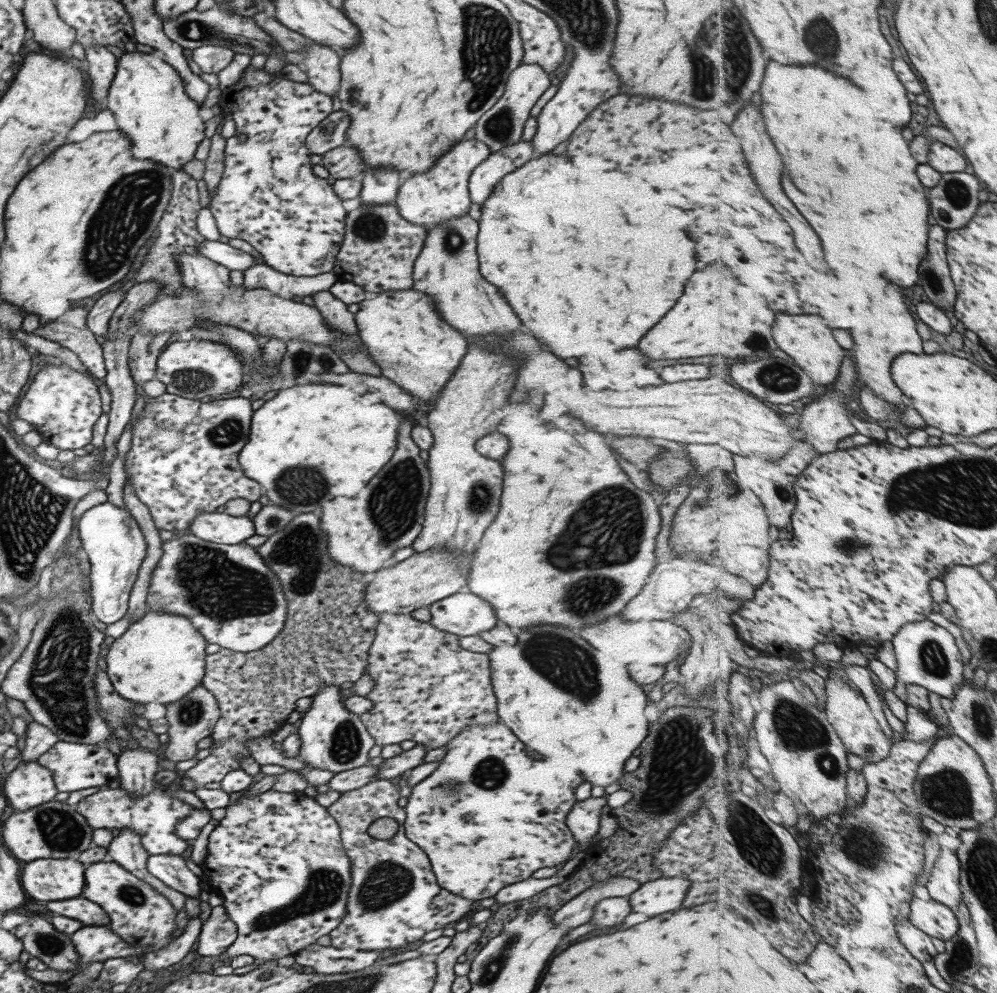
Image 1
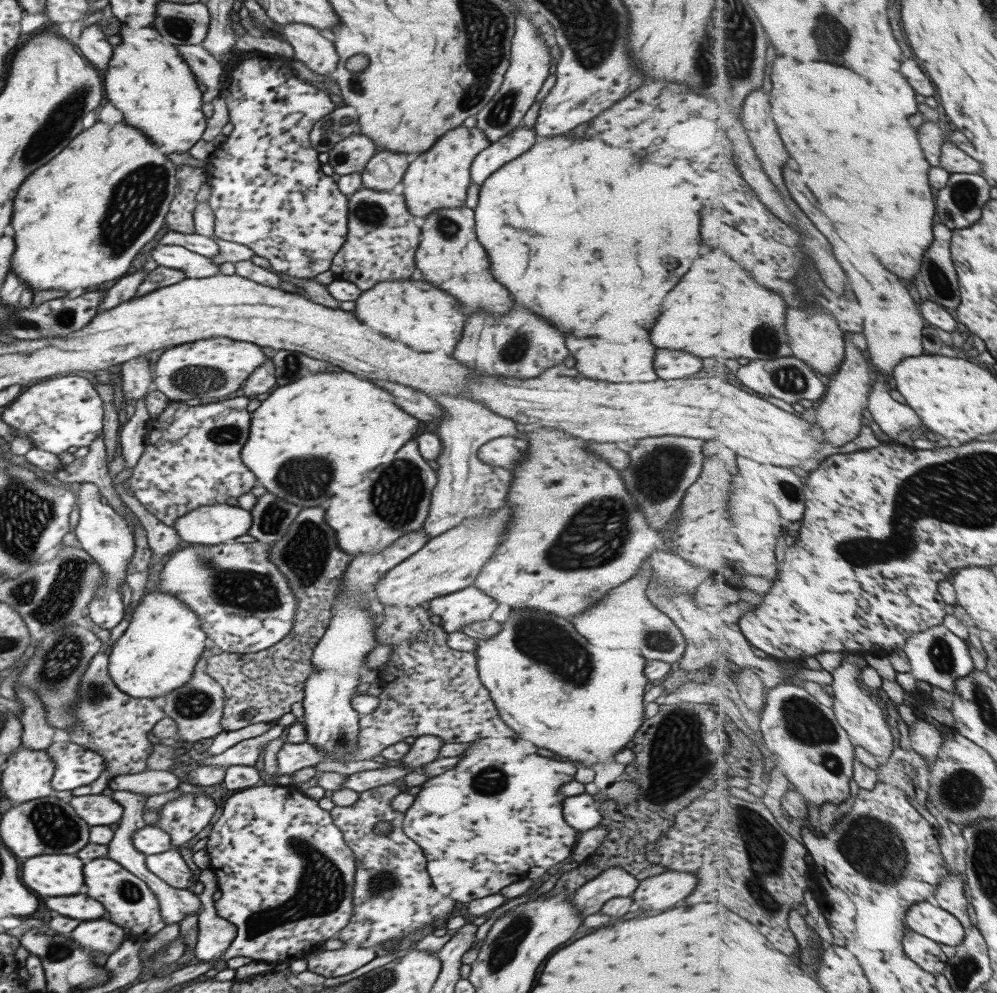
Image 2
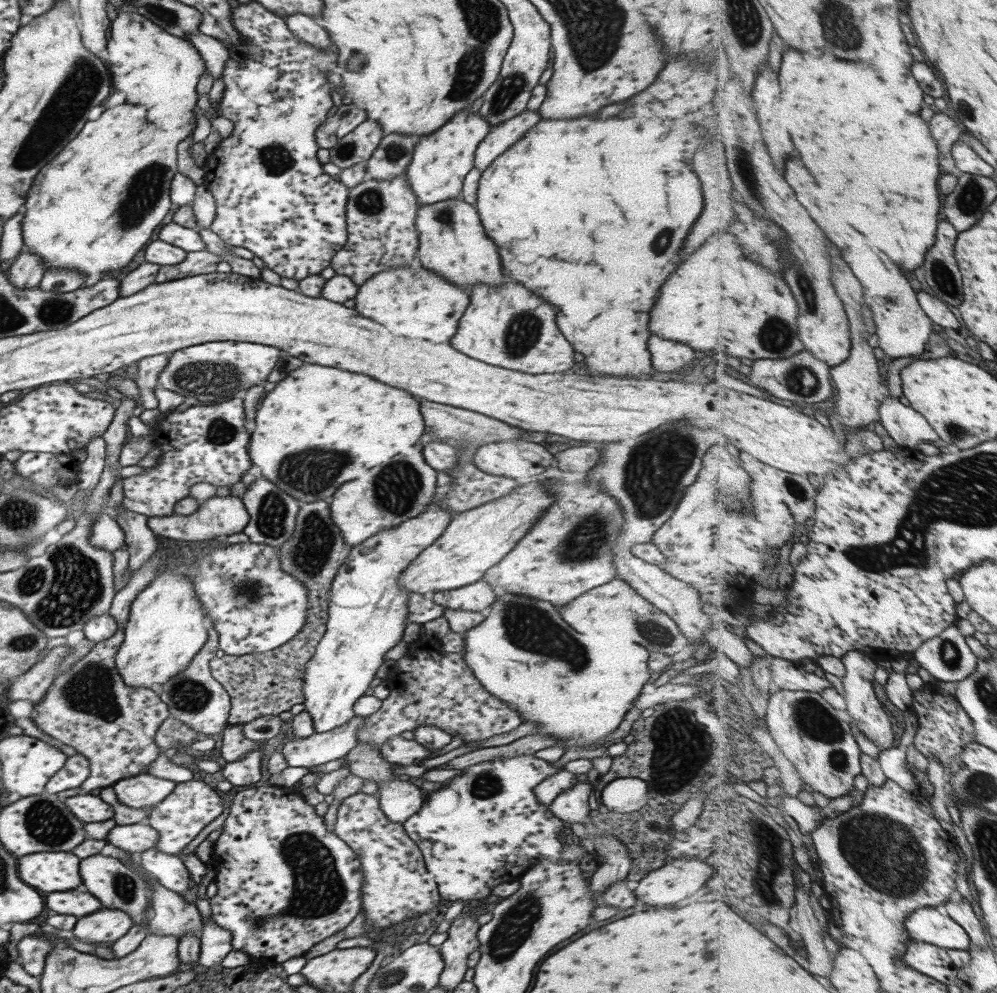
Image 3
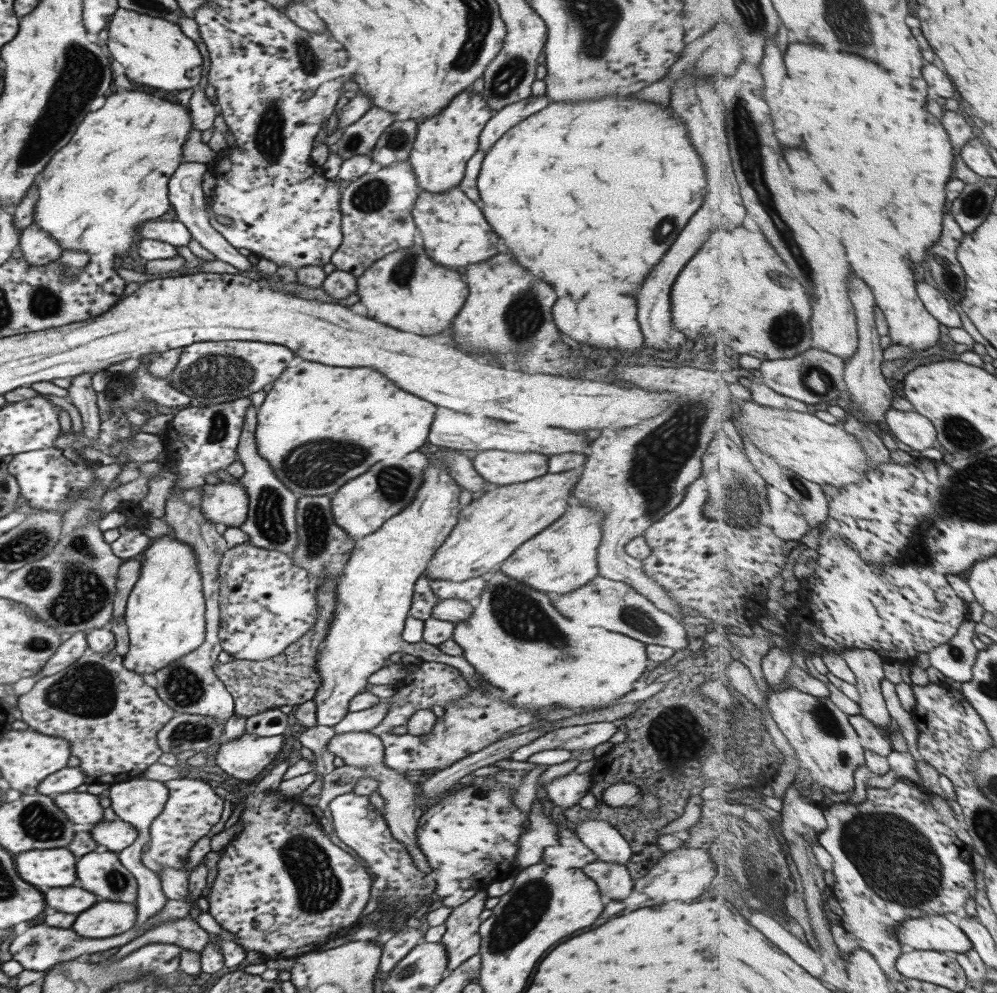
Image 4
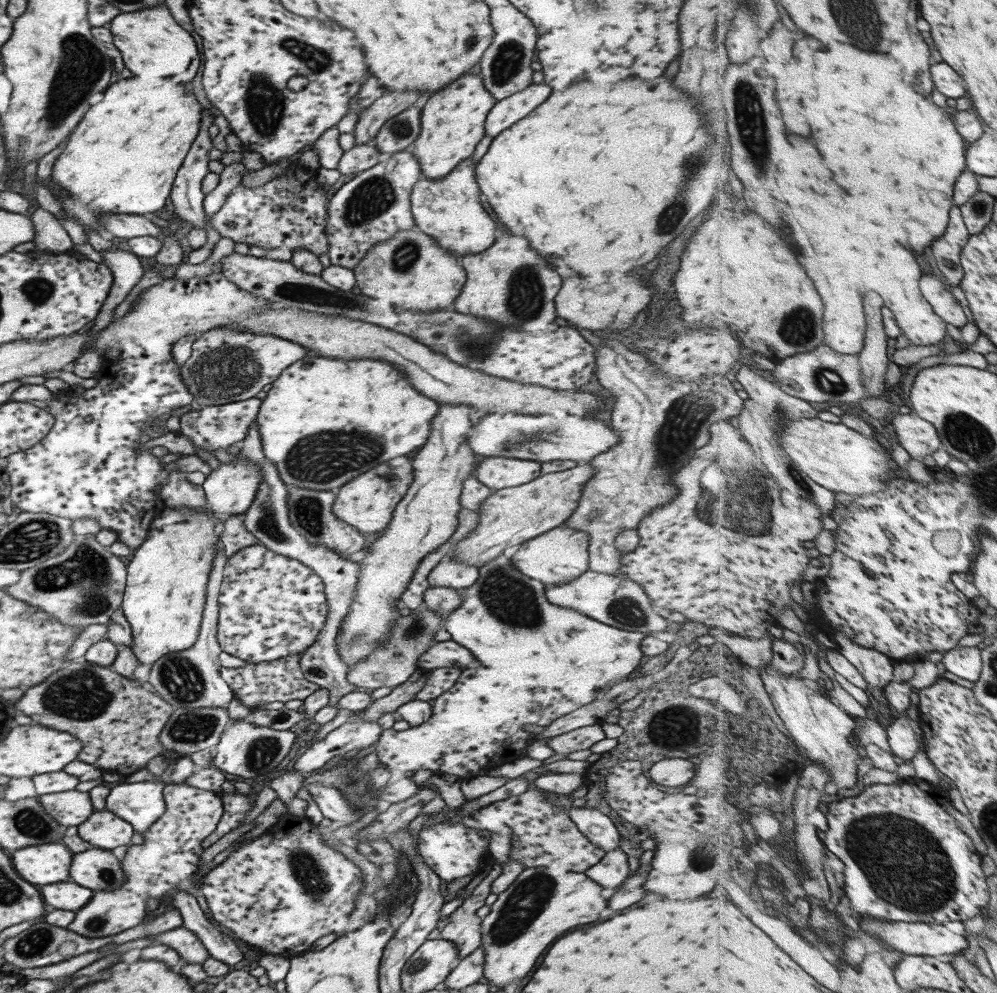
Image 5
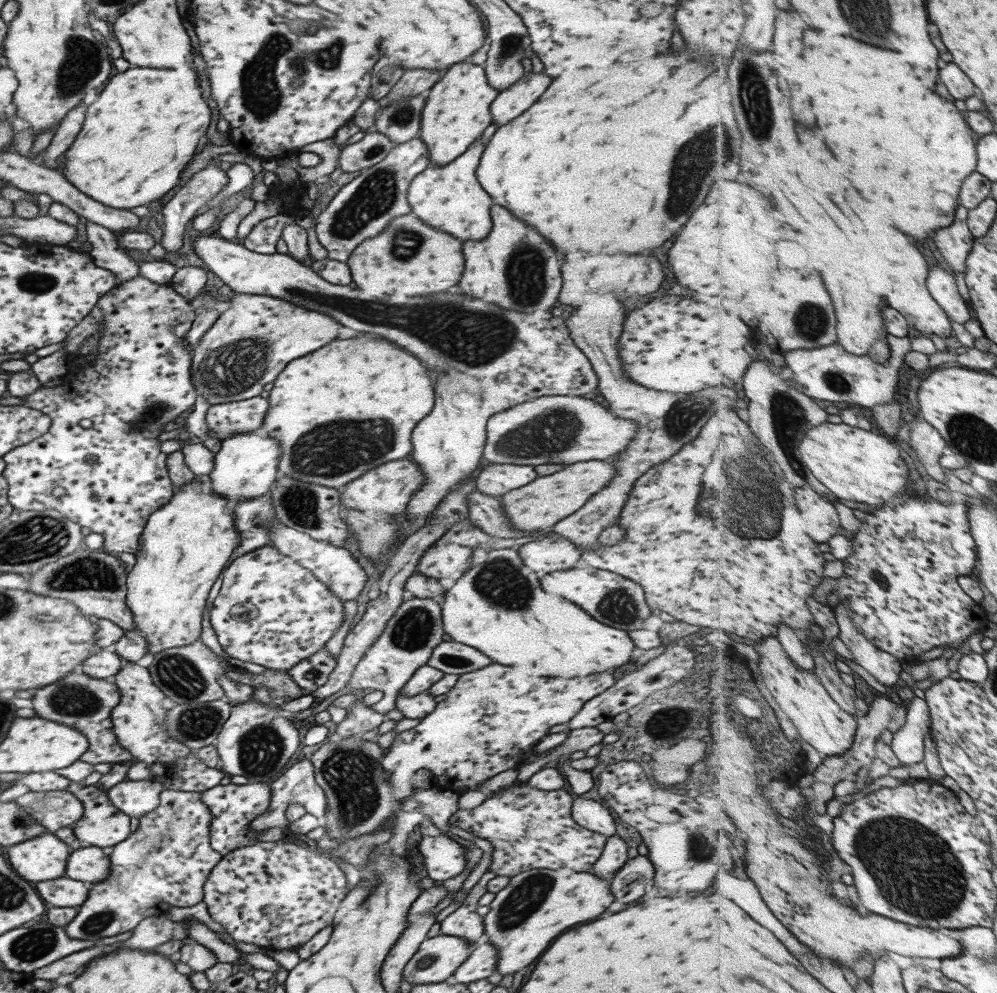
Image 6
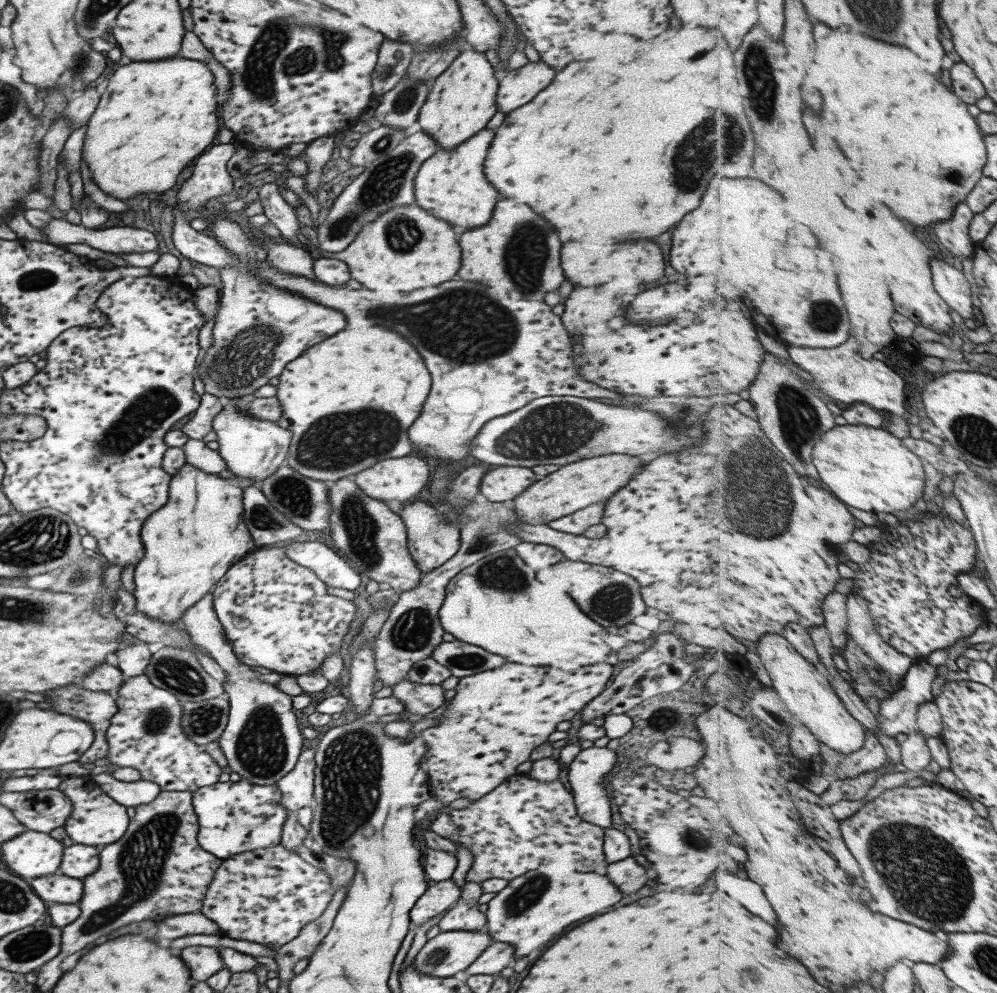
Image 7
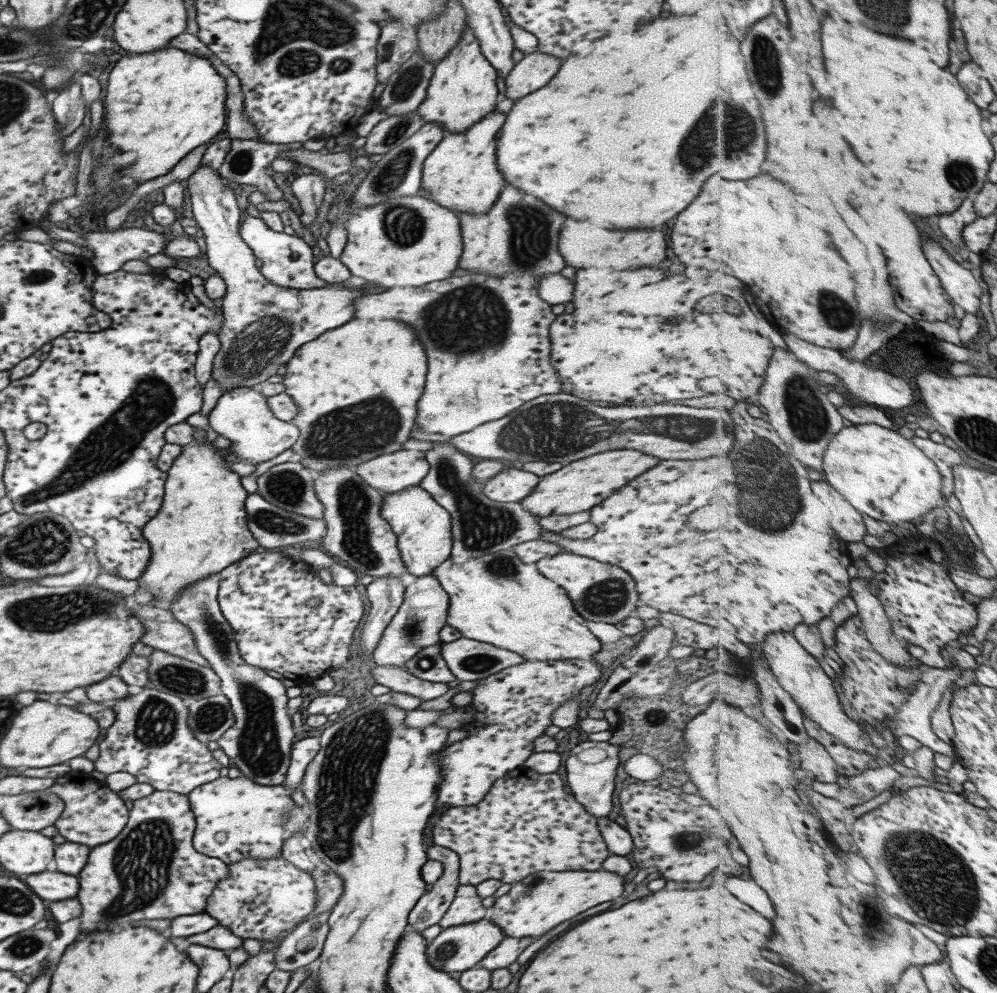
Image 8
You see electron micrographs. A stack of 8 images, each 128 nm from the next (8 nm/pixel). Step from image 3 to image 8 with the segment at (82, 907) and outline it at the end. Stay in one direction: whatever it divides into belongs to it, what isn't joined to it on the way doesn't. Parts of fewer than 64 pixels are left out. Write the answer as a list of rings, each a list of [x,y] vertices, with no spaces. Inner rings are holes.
[[[43,872],[31,874],[25,878],[25,884],[43,900],[65,900],[65,898],[75,898],[77,894],[77,878],[67,876],[62,872]]]

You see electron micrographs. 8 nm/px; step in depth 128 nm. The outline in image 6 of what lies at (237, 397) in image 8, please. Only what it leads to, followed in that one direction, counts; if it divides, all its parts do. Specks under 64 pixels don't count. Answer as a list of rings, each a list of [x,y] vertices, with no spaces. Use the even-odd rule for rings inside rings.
[[[260,430],[235,433],[220,440],[220,448],[214,454],[212,471],[207,475],[206,489],[226,498],[232,506],[237,501],[257,498],[269,491],[275,480],[280,459],[280,442]]]

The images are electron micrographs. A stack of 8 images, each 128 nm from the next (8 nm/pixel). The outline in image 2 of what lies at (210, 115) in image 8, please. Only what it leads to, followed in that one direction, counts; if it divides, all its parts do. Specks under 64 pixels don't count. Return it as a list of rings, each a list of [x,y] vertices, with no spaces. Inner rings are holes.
[[[95,122],[88,130],[83,130],[81,134],[77,134],[67,146],[65,150],[60,150],[57,156],[48,160],[43,166],[36,168],[25,180],[19,185],[13,197],[12,215],[10,224],[13,228],[14,251],[11,255],[10,270],[13,271],[20,281],[23,281],[32,294],[37,290],[62,290],[61,294],[71,294],[75,290],[85,288],[84,292],[89,288],[95,288],[103,282],[113,280],[115,276],[121,276],[127,272],[127,268],[131,266],[131,260],[135,254],[149,242],[153,240],[153,236],[157,234],[157,230],[163,226],[166,212],[169,204],[174,198],[176,192],[176,166],[171,164],[167,157],[167,148],[161,144],[157,146],[151,138],[145,138],[143,132],[139,132],[133,126],[127,126],[125,122],[117,122],[117,124],[103,124],[103,122]]]

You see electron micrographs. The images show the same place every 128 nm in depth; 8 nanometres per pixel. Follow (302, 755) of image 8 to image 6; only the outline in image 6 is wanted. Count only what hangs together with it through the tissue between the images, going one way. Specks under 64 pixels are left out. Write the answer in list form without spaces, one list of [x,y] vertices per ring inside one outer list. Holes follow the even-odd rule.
[[[303,759],[297,761],[284,770],[281,776],[278,776],[276,780],[270,784],[270,801],[268,808],[263,814],[251,820],[251,823],[247,826],[247,831],[259,833],[273,827],[287,827],[284,812],[286,806],[289,806],[289,804],[300,804],[307,814],[313,815],[318,820],[321,820],[325,814],[325,797],[319,785],[314,781],[314,768],[310,760]]]

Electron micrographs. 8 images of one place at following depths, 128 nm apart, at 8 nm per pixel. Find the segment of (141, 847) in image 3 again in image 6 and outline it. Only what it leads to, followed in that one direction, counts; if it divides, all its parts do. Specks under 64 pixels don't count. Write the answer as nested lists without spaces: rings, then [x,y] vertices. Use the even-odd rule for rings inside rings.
[[[70,782],[67,792],[75,795],[83,807],[83,814],[69,826],[75,838],[85,845],[105,848],[125,840],[131,832],[129,817],[116,809],[95,785]]]

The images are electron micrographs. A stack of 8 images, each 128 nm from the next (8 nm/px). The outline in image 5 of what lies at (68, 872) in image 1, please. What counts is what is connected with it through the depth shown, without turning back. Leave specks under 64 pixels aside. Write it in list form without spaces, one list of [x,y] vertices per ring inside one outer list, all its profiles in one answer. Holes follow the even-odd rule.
[[[59,842],[39,843],[15,850],[11,854],[11,862],[15,872],[29,884],[55,884],[65,882],[71,852]]]

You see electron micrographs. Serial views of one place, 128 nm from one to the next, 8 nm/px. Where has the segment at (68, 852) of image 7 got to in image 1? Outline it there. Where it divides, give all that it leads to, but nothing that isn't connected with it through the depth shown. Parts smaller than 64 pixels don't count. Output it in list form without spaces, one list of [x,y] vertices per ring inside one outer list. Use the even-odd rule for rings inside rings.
[[[113,861],[94,862],[85,870],[85,888],[81,892],[83,898],[99,904],[109,917],[107,926],[131,946],[149,946],[135,956],[142,960],[143,956],[150,951],[164,947],[171,939],[171,932],[177,928],[174,923],[177,910],[172,904],[149,884],[135,878],[130,872],[121,868]]]

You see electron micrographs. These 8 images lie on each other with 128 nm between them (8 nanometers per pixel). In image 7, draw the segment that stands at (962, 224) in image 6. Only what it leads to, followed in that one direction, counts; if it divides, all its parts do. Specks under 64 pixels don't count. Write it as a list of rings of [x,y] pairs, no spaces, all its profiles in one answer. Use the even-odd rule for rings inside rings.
[[[965,202],[959,204],[959,210],[955,210],[955,218],[947,222],[939,222],[935,232],[939,240],[955,254],[955,256],[971,256],[975,254],[977,244],[970,235],[970,223],[973,222],[975,211],[971,210]]]

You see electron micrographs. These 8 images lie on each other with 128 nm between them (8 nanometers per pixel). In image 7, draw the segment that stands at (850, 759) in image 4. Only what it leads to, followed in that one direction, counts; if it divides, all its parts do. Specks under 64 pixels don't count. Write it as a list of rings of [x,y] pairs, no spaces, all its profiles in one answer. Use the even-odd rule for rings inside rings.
[[[769,633],[752,647],[772,680],[772,688],[792,710],[798,722],[809,728],[817,740],[845,755],[866,745],[862,722],[847,710],[842,698],[835,694],[830,680],[815,668],[815,663],[804,657],[783,634]]]

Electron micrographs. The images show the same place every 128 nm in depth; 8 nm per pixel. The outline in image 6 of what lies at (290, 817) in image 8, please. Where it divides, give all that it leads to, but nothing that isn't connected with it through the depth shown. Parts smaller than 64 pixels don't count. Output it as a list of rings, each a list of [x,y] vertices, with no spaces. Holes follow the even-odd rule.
[[[246,783],[226,785],[217,784],[200,793],[201,802],[207,807],[210,814],[211,826],[208,837],[210,847],[225,856],[228,852],[241,849],[254,843],[258,835],[255,831],[247,831],[247,826],[256,816],[263,814],[270,801],[270,785],[265,783]]]

